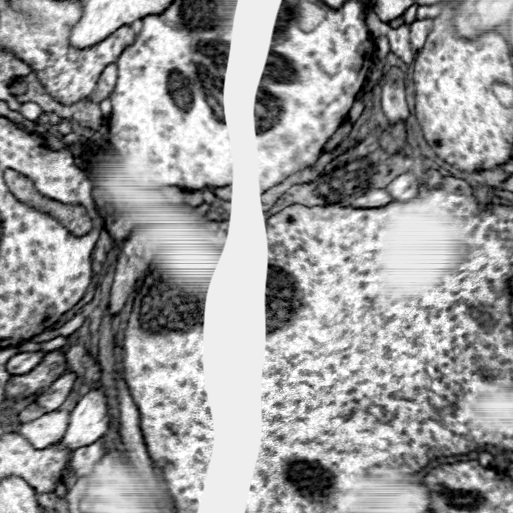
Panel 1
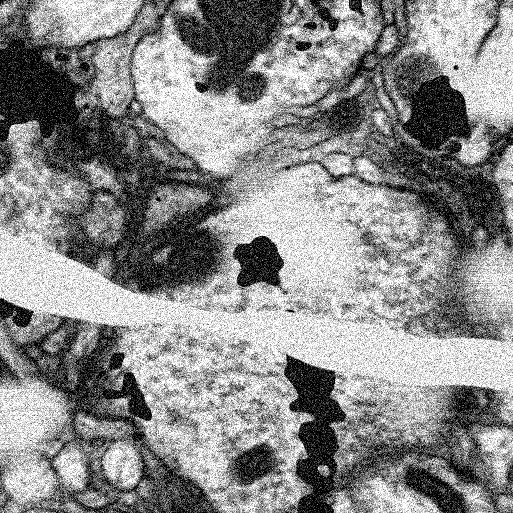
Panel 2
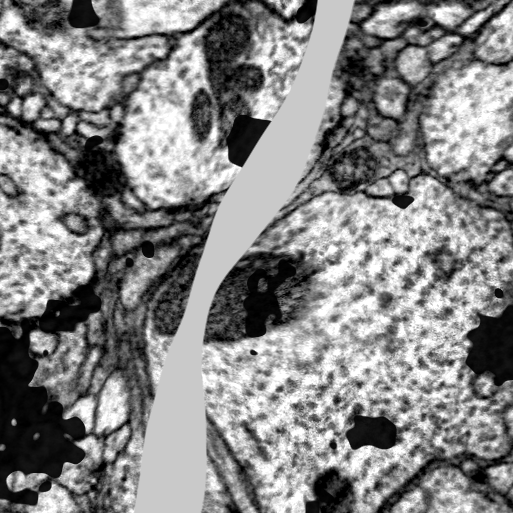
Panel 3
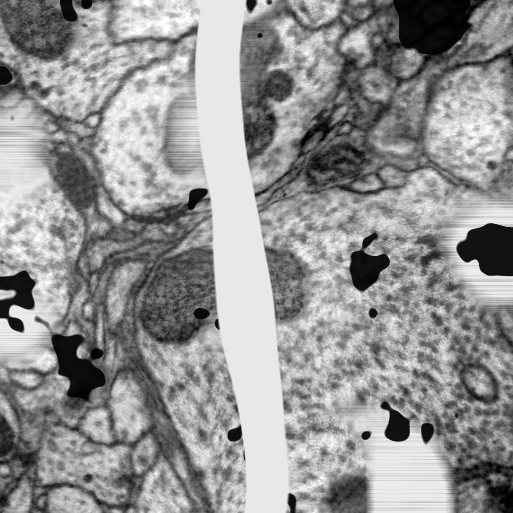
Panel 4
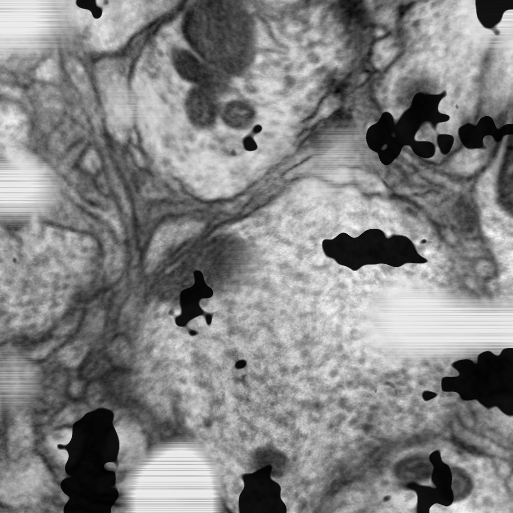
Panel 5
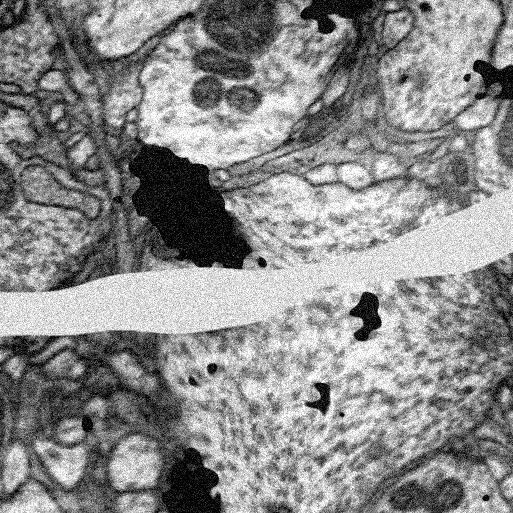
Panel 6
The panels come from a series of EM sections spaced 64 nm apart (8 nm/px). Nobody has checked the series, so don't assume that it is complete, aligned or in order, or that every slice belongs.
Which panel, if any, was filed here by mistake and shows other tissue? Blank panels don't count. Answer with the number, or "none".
none

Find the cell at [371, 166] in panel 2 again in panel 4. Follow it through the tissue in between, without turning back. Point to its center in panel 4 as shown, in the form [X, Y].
[395, 178]

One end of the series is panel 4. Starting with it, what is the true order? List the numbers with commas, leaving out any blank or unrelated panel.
4, 3, 1, 6, 5, 2

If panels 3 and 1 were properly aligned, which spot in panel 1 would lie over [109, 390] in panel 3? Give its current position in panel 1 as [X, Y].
[86, 404]

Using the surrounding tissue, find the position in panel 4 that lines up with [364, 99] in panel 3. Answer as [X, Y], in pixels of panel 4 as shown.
[360, 97]

